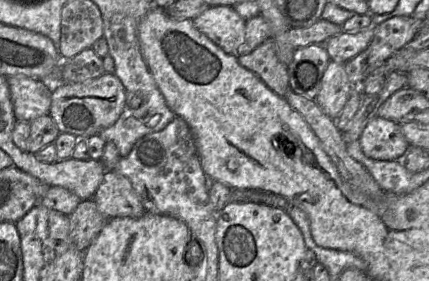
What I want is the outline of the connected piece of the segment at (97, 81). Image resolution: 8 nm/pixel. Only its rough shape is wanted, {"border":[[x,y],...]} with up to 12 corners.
{"border":[[113,73],[62,84],[48,115],[88,138],[112,126],[127,91]]}

